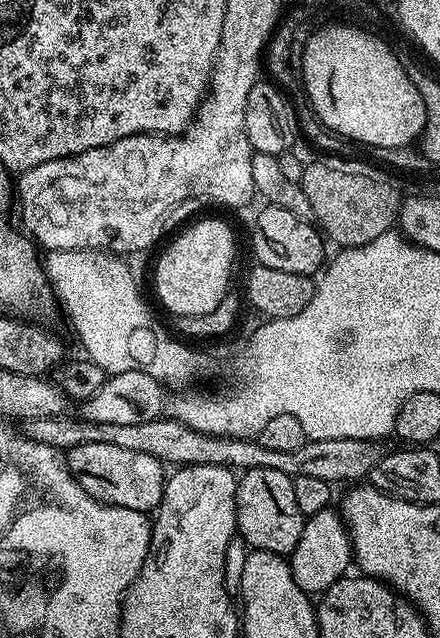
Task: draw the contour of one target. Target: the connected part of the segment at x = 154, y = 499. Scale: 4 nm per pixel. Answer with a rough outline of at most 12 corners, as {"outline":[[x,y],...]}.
{"outline":[[84,444],[68,472],[99,503],[155,512],[165,464]]}

